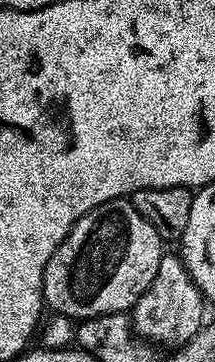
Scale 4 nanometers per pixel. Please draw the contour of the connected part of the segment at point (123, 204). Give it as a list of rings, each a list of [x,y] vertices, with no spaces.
[[[126,198],[111,199],[97,209],[85,213],[71,226],[71,232],[61,241],[61,245],[49,257],[43,274],[43,302],[54,314],[66,315],[72,321],[92,319],[109,313],[130,312],[135,302],[150,289],[157,277],[157,269],[165,254],[165,241],[137,213]]]

